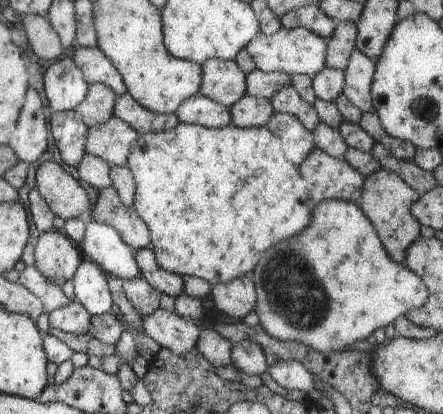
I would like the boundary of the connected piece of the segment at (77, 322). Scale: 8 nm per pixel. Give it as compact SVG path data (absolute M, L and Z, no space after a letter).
M72 300L67 306L59 307L49 313L49 324L66 333L83 335L89 328L90 318L87 309L81 303Z

